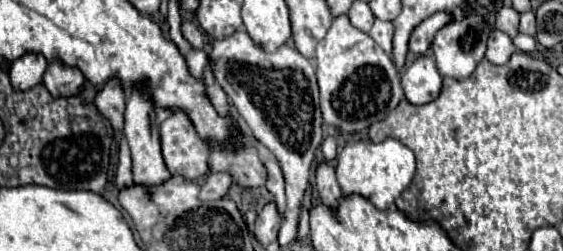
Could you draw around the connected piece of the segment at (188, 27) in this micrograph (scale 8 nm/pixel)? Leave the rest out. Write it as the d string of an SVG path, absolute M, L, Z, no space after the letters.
M194 21L182 23L182 35L194 49L202 49L202 29Z

